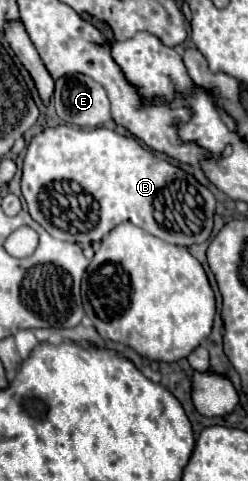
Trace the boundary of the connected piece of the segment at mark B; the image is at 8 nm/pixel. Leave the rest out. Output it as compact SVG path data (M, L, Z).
M61 125L46 128L33 136L23 162L21 192L27 200L33 220L37 220L53 238L75 244L81 244L81 240L101 242L115 226L125 220L131 220L135 226L147 230L149 234L177 246L203 244L213 230L215 198L205 186L201 186L179 166L157 158L135 138L121 136L109 128L81 130Z

